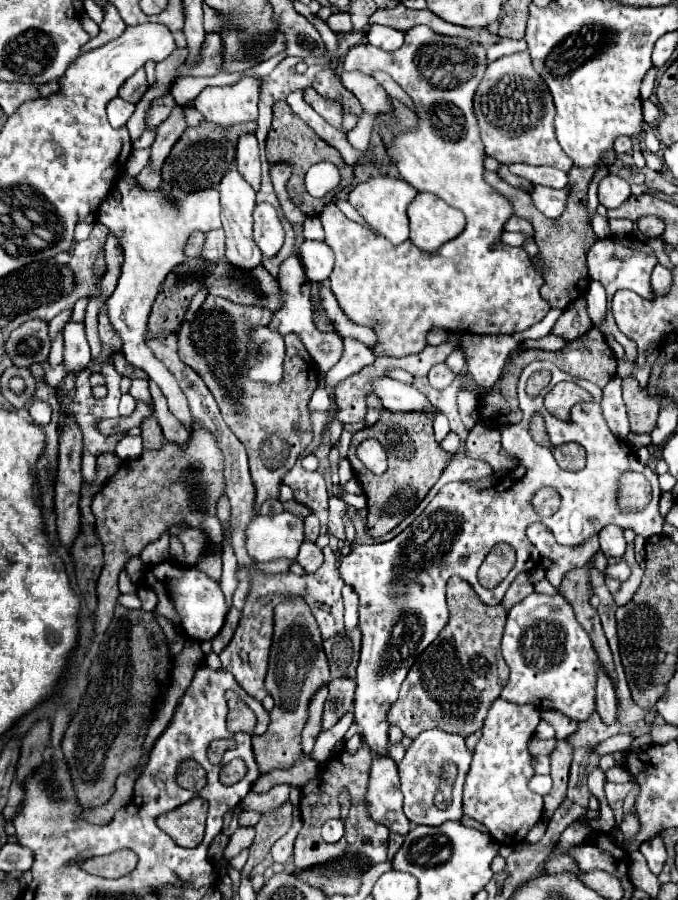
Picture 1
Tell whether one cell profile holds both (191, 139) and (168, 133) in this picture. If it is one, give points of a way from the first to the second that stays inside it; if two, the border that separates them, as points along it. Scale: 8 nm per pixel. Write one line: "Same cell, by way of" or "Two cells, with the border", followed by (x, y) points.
Two cells, with the border (161, 171), (174, 144), (178, 142), (182, 134), (189, 127)

